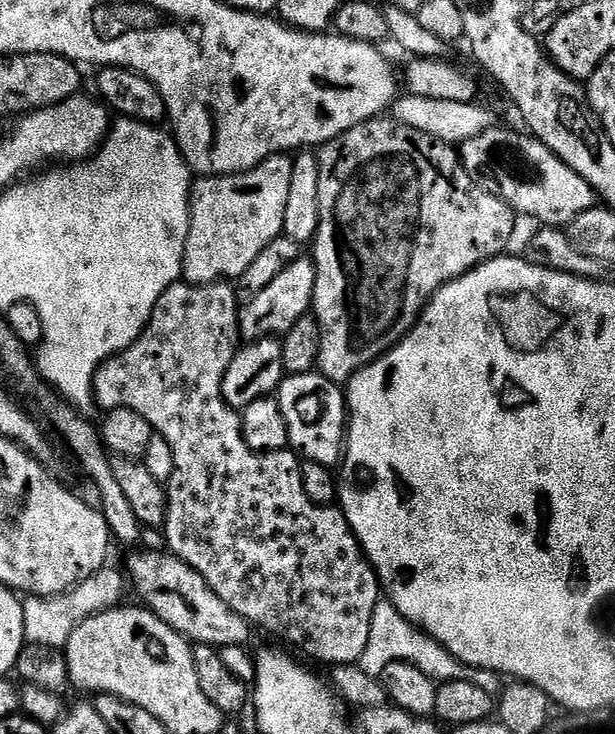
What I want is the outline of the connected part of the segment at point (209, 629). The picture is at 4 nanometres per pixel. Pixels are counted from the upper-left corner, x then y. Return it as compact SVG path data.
M144 550L142 552L144 553L132 564L130 580L131 583L132 580L136 583L137 594L145 600L141 601L151 611L155 612L158 618L162 618L162 622L166 622L181 636L200 646L219 650L226 646L234 646L235 644L244 646L249 643L247 640L251 638L252 632L254 633L253 625L243 620L234 610L230 610L226 606L226 602L222 602L222 598L218 598L218 594L214 594L214 590L204 581L202 574L198 574L185 560L181 560L179 556L171 554L163 556L163 551L160 550Z

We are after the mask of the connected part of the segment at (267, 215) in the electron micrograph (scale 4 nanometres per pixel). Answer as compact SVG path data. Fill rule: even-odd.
M272 156L249 172L237 176L214 176L195 181L190 203L192 221L188 245L184 251L187 279L201 285L236 282L250 262L281 239L286 218L286 200L290 198L293 157Z

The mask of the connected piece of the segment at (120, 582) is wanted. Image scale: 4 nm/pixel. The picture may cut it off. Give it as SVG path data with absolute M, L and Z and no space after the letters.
M108 566L103 569L99 580L101 588L92 580L83 580L81 584L59 596L27 597L23 601L25 639L29 643L34 642L42 646L50 646L52 650L61 649L67 645L72 633L75 632L81 622L89 620L100 612L106 612L109 608L117 607L123 601L120 599L124 596L125 573L123 576L118 569Z

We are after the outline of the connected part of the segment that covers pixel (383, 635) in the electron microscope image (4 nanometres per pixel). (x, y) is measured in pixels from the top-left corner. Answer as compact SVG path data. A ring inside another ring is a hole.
M381 600L376 604L375 616L371 619L370 642L368 650L364 651L359 666L366 674L380 678L384 668L389 663L406 662L420 669L425 675L438 682L449 680L470 681L482 686L486 693L493 696L503 691L504 684L501 677L492 671L484 668L470 667L468 664L456 660L444 647L427 633L416 628L393 606L389 600Z

